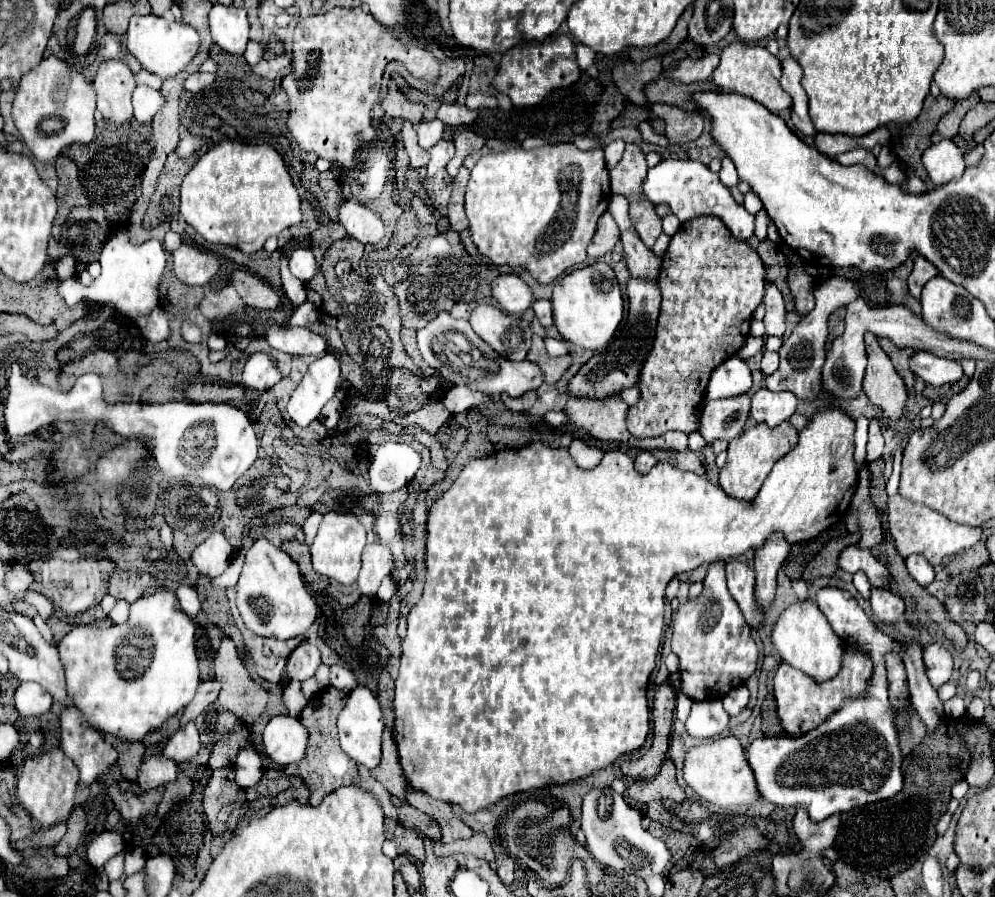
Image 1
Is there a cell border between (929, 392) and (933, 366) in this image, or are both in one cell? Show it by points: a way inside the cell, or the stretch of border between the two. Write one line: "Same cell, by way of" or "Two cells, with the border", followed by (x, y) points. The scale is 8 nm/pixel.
Two cells, with the border (927, 385), (942, 387), (946, 384), (957, 383), (957, 381), (961, 380), (961, 377), (963, 377), (964, 374)

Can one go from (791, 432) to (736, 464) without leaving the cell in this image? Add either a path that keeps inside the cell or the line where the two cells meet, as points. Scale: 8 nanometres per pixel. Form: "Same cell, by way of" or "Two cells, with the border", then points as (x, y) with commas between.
Same cell, by way of (750, 455)

